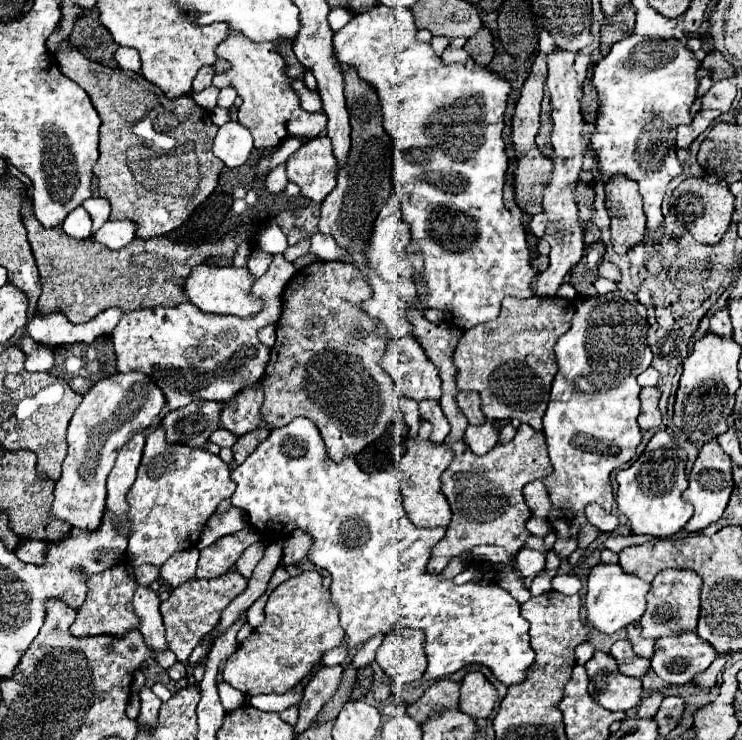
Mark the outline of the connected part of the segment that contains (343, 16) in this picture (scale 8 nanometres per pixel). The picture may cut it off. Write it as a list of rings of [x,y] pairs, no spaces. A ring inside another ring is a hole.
[[[334,8],[334,10],[330,10],[330,14],[328,14],[328,22],[330,22],[330,26],[332,26],[332,30],[334,32],[338,32],[346,22],[350,22],[352,20],[352,16],[350,16],[350,12],[348,10],[342,10],[342,8]]]

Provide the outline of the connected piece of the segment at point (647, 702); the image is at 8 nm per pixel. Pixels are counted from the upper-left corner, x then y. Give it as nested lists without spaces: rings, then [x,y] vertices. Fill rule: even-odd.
[[[658,692],[658,694],[654,694],[654,696],[644,698],[644,700],[642,700],[642,704],[638,706],[638,716],[640,716],[640,718],[652,718],[652,716],[658,712],[658,708],[660,708],[662,698],[664,698],[664,694],[662,694],[662,692]]]

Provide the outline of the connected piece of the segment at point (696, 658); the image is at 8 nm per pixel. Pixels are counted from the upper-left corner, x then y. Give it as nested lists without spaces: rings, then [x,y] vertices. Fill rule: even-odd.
[[[684,632],[656,640],[654,660],[650,664],[666,684],[688,684],[696,674],[704,672],[716,656],[718,652],[696,632]]]

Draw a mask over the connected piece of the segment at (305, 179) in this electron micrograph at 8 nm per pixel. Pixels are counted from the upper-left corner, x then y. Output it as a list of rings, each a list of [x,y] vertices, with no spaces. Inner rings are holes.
[[[310,138],[286,162],[288,180],[300,186],[300,194],[322,202],[336,186],[336,162],[330,138]]]

